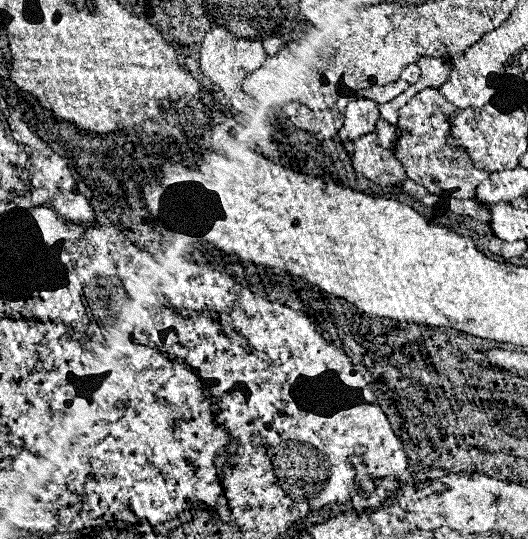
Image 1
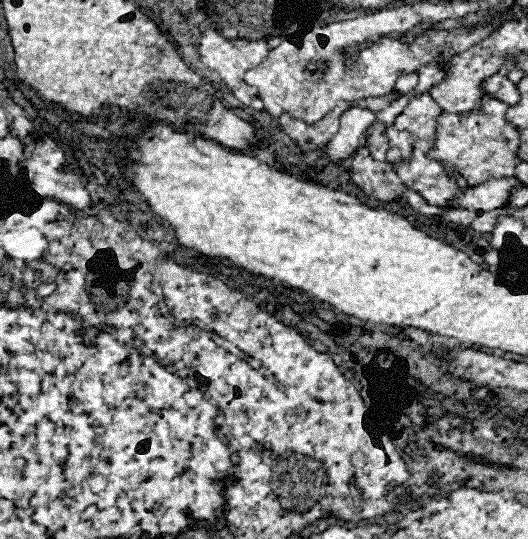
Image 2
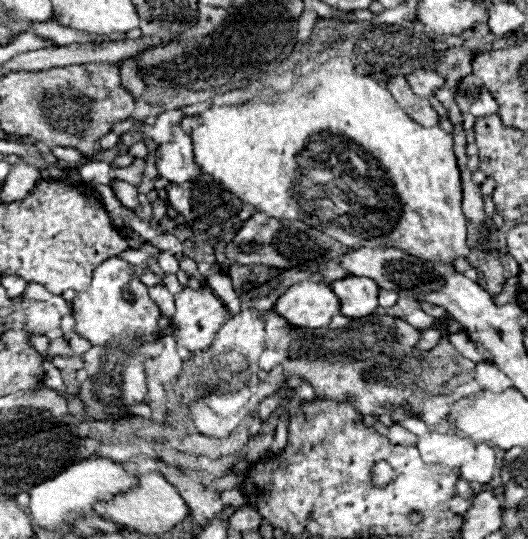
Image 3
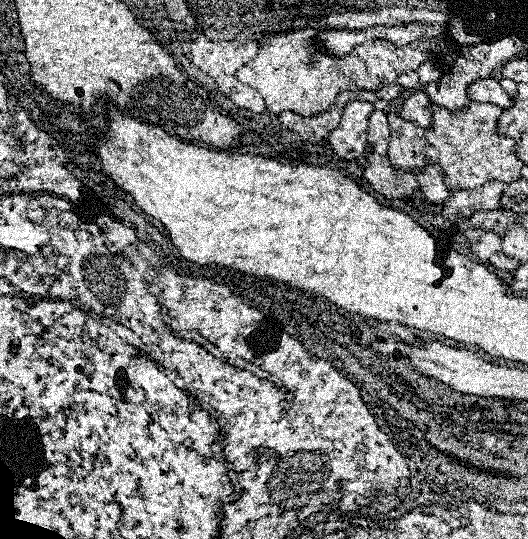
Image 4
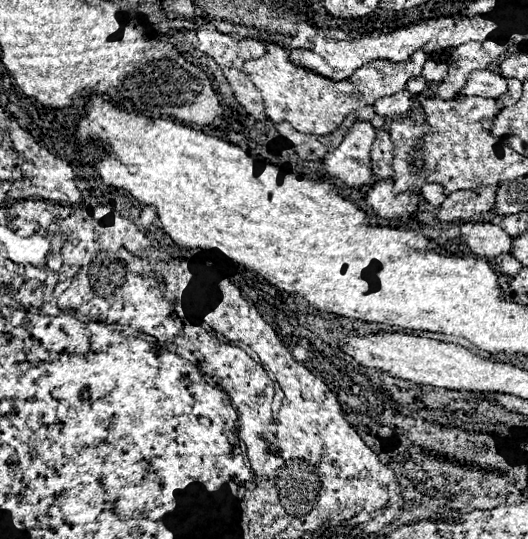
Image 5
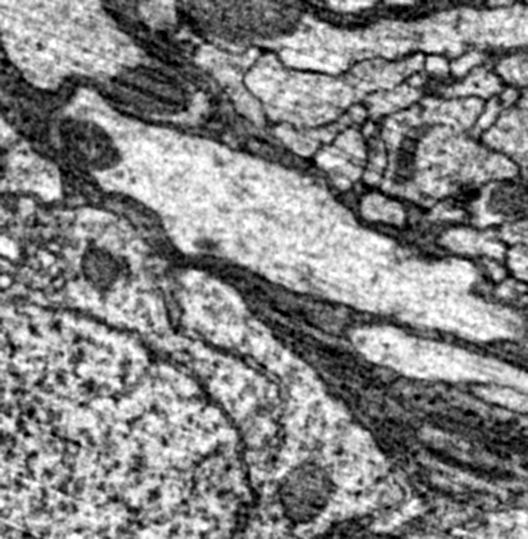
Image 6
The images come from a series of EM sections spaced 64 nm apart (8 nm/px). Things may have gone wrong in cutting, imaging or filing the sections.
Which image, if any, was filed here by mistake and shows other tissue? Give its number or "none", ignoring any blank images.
3

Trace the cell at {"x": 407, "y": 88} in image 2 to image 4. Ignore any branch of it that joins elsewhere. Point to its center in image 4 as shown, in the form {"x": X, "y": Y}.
{"x": 409, "y": 80}

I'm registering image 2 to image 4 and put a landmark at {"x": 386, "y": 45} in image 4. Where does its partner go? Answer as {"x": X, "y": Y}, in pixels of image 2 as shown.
{"x": 389, "y": 50}

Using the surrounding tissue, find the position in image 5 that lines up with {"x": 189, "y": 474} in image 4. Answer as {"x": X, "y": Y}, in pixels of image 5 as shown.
{"x": 205, "y": 444}

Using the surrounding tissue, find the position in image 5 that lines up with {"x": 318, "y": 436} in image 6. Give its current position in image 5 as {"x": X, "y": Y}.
{"x": 308, "y": 436}

